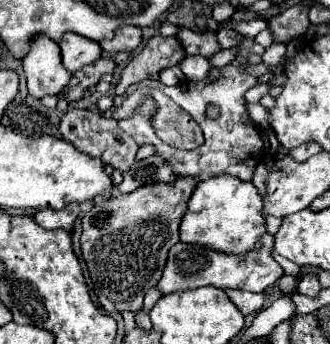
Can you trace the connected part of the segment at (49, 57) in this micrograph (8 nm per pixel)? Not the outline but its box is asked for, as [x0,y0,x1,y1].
[23,37,71,99]

